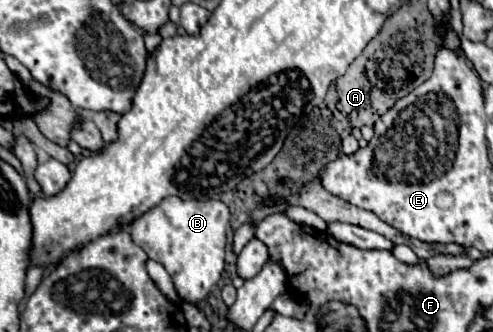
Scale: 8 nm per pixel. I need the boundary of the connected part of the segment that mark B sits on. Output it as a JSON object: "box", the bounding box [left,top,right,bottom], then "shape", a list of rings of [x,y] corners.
{"box":[130,196,228,306],"shape":[[[168,196],[148,210],[148,214],[142,214],[132,222],[130,234],[148,258],[160,262],[168,270],[178,296],[192,306],[202,306],[224,270],[228,220],[228,206],[220,200],[200,202]]]}

